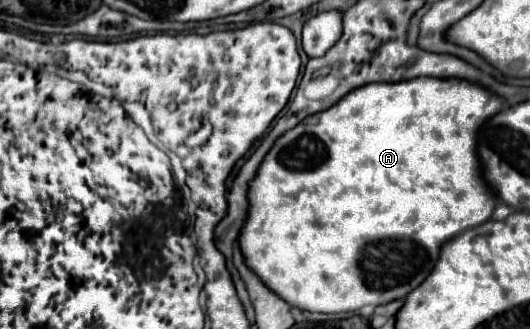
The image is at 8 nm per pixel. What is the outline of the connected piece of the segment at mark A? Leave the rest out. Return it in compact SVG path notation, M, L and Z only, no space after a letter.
M416 77L414 81L374 83L358 87L350 91L346 99L338 101L334 107L306 117L302 123L298 123L294 129L290 129L276 141L276 145L270 149L264 163L260 165L256 179L250 183L248 219L240 231L240 247L244 257L248 259L246 261L248 267L260 279L264 279L270 285L270 289L274 289L274 293L278 293L286 303L302 311L348 313L358 311L364 305L376 307L406 297L430 275L438 261L440 247L446 241L450 241L458 233L464 233L466 229L482 225L492 217L498 199L490 185L486 185L486 179L482 179L482 163L478 161L476 135L480 125L484 125L486 119L498 115L498 111L502 109L504 99L482 85L474 85L474 81L458 81L452 77L450 81L438 81L434 77Z

